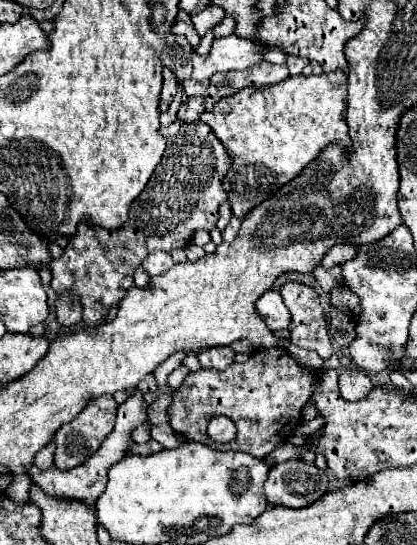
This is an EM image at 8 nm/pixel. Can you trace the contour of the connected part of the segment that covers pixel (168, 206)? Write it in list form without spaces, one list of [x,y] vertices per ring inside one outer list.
[[[176,119],[174,123],[160,127],[160,133],[166,137],[166,153],[154,169],[146,189],[132,203],[130,219],[124,223],[124,227],[118,231],[102,231],[88,223],[80,223],[76,235],[68,241],[60,259],[52,261],[50,265],[52,289],[60,295],[68,291],[70,285],[70,289],[80,297],[82,319],[88,325],[96,325],[102,315],[108,315],[110,307],[118,305],[118,301],[134,285],[132,275],[146,255],[156,249],[168,253],[178,247],[184,249],[190,243],[194,231],[210,231],[214,227],[224,231],[232,217],[230,205],[222,203],[228,199],[222,189],[222,179],[232,159],[212,129],[202,121],[184,123]]]

